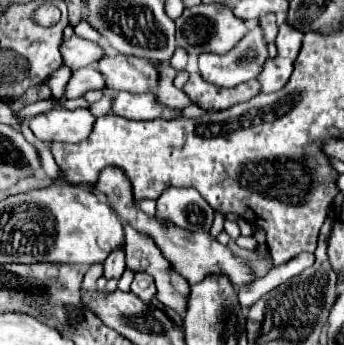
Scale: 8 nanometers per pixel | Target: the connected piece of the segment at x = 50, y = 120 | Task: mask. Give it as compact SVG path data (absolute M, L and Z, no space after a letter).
M55 108L29 120L31 132L43 142L83 142L93 130L95 116L87 108Z

